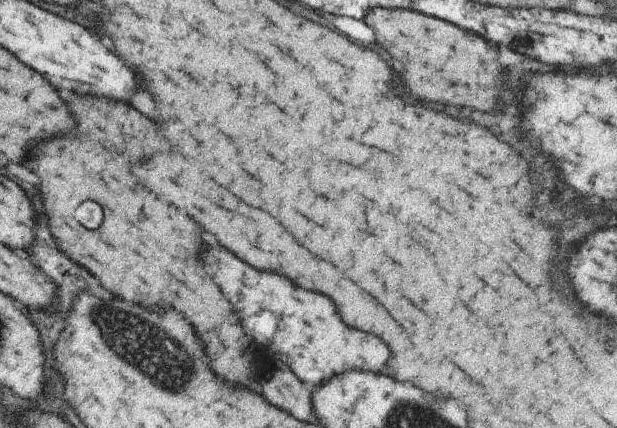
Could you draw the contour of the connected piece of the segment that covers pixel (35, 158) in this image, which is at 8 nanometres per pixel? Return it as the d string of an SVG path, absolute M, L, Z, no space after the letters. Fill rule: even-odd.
M79 96L67 98L67 108L75 120L73 134L69 136L53 136L47 138L45 142L39 142L31 152L29 152L29 162L33 164L33 174L39 178L37 192L41 196L41 202L45 206L46 224L51 236L55 239L56 246L63 251L67 258L79 266L83 266L87 272L95 274L101 280L101 286L111 292L113 296L119 296L127 302L143 304L153 308L171 304L177 312L183 312L183 316L193 324L193 330L199 332L199 338L203 340L205 352L211 358L213 372L215 376L223 378L225 382L239 382L243 384L251 372L249 372L249 360L255 358L251 350L251 338L241 330L237 316L233 314L231 306L219 292L219 288L211 282L207 272L203 270L201 264L197 264L197 248L199 248L199 228L193 220L189 220L187 214L177 210L171 204L161 204L153 194L147 194L143 186L131 178L129 170L129 160L119 152L119 146L125 146L123 140L123 126L121 122L105 120L105 118L119 118L119 104L109 104L103 102L101 98L91 98L87 102L93 104L83 104L85 98L81 100ZM83 200L95 200L103 208L103 222L95 230L85 230L81 224L77 224L71 214L81 204Z

